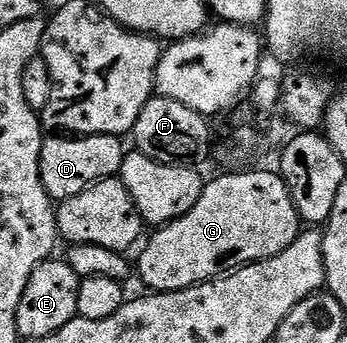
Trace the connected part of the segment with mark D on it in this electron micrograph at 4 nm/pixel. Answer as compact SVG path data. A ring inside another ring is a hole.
M116 135L46 138L41 144L41 180L50 199L70 199L101 179L120 176L127 154L127 148L121 143L124 142Z

